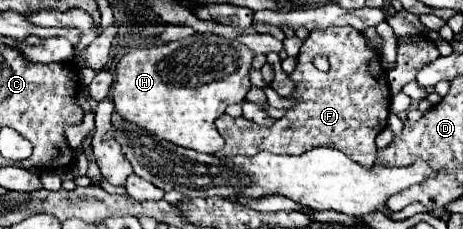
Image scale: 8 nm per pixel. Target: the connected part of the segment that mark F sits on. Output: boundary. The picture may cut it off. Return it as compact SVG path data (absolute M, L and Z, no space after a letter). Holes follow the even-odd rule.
M349 25L311 31L297 55L297 67L289 79L295 83L295 91L287 99L295 99L295 107L285 109L285 115L275 123L257 125L245 117L233 119L229 115L221 115L215 121L219 135L225 139L225 147L217 155L253 157L259 151L301 155L315 147L333 147L359 165L373 167L377 159L375 137L387 127L391 91L385 69L381 67L381 55L367 37ZM317 55L329 59L331 67L327 73L313 67Z

